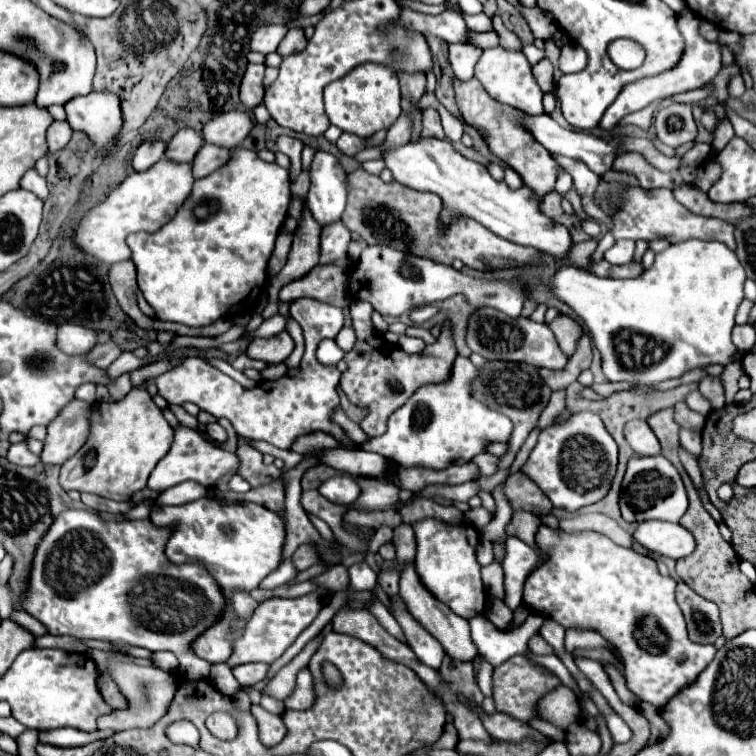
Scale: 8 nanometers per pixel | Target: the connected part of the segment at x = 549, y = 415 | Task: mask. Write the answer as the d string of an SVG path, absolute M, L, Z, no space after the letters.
M562 388L562 390L556 390L552 396L550 396L550 402L548 402L548 406L544 408L544 412L540 414L540 420L538 420L538 428L542 430L542 428L546 428L546 426L550 426L562 412L564 412L564 408L566 408L566 390Z

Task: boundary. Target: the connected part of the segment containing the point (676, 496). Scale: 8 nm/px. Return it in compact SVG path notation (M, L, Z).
M634 456L628 462L628 470L622 482L622 496L620 496L620 510L622 518L628 522L644 522L644 520L666 520L678 522L688 508L686 488L678 470L662 456Z

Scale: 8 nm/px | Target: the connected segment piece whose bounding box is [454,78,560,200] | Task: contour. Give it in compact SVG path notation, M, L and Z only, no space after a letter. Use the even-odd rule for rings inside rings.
M476 78L468 80L468 82L460 82L460 80L454 80L454 90L456 90L456 102L458 102L458 108L462 112L462 118L466 124L470 126L480 126L488 132L488 138L486 138L486 144L490 146L490 152L500 158L502 162L506 162L520 178L522 178L522 184L526 188L532 188L534 196L538 200L544 200L546 194L550 194L554 190L554 184L556 184L556 178L560 174L556 162L552 160L550 152L540 146L530 132L526 132L524 128L520 128L516 124L518 118L524 118L526 114L516 110L516 108L510 108L506 104L500 104L500 102L494 102L486 92L484 88L480 86L480 82Z

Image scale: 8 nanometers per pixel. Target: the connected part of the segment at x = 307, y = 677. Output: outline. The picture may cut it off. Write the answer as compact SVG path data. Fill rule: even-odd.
M308 668L300 670L300 676L296 680L296 688L292 692L292 696L284 702L286 708L294 708L294 710L308 710L312 704L316 702L316 692L314 692L314 682L312 682L312 674Z

